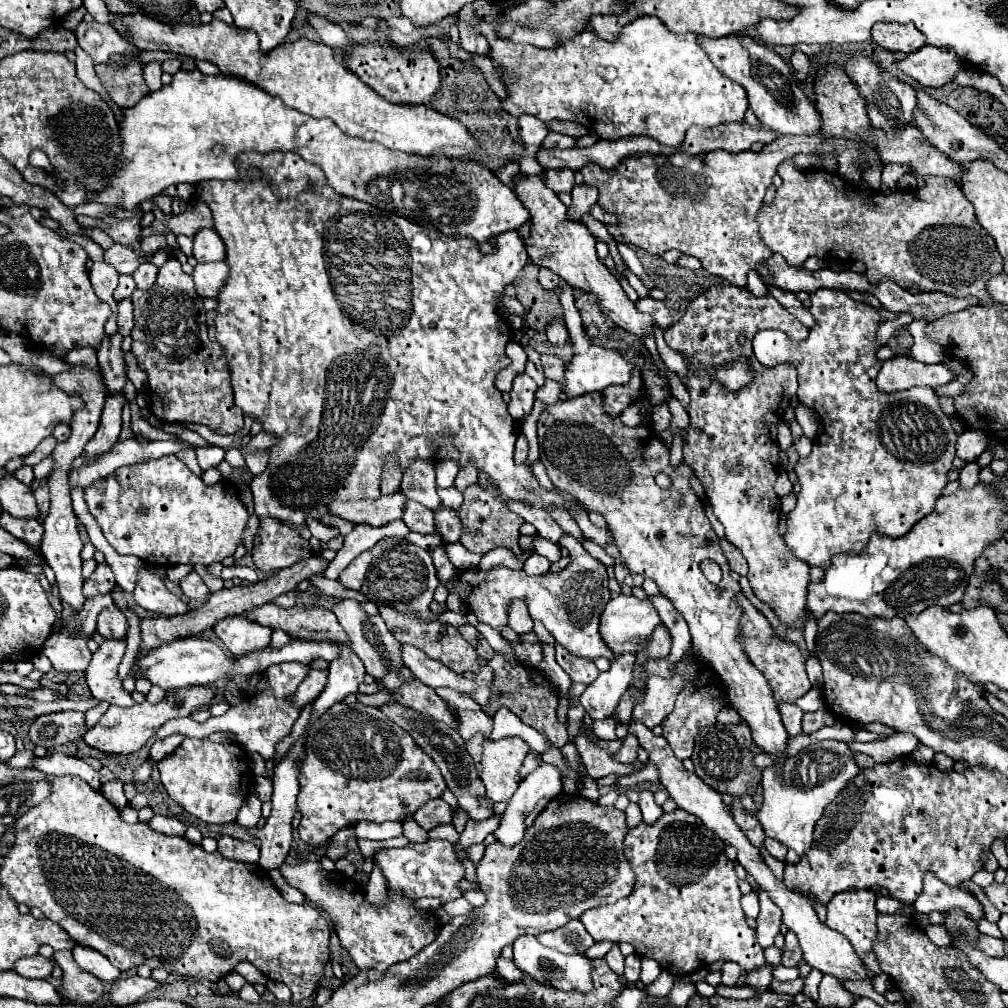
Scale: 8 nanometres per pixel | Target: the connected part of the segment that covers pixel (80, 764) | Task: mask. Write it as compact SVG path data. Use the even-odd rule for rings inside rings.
M49 752L45 758L35 758L33 768L47 772L49 776L79 776L83 778L93 790L99 790L99 772L93 770L87 762L77 756L67 756L61 752Z

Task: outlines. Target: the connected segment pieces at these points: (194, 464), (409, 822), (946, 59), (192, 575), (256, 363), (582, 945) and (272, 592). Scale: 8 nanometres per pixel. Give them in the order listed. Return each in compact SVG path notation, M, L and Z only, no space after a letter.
M194 449L182 450L176 454L177 458L179 458L182 462L184 462L188 468L196 475L202 476L204 473L200 466L198 465L196 453Z
M413 814L407 816L407 820L403 820L403 834L409 838L409 842L423 842L427 838L427 832L415 822Z
M923 46L917 52L907 54L903 60L897 60L895 66L919 84L939 88L947 84L955 76L955 72L963 70L965 62L957 58L951 48Z
M189 572L181 582L179 582L183 594L189 598L189 600L205 600L211 592L209 588L205 586L205 582L201 580L201 576L197 572Z
M273 152L273 154L243 154L241 164L257 166L263 172L259 180L207 180L197 184L195 196L205 200L213 212L215 232L223 238L227 246L227 264L229 264L229 278L221 288L217 300L217 342L223 346L229 366L231 366L231 386L235 392L235 406L243 414L251 414L255 422L261 424L265 432L271 432L279 438L279 442L269 448L269 464L267 470L253 478L251 492L255 500L255 514L275 518L283 524L301 526L309 518L319 520L325 514L331 514L327 508L327 500L361 500L361 498L379 498L379 484L385 470L385 454L395 454L399 460L399 468L405 472L409 464L417 458L439 462L439 460L453 460L461 468L467 464L475 464L479 474L487 474L491 484L499 488L511 500L523 500L541 510L561 508L571 516L577 512L587 512L571 494L561 490L545 490L533 468L523 462L515 464L515 440L517 430L515 422L507 412L507 402L501 398L501 392L495 388L497 374L509 366L509 358L505 356L505 346L511 340L511 328L507 326L505 316L499 312L499 298L507 284L511 284L517 272L527 262L527 248L515 230L505 232L499 236L497 252L483 254L475 240L471 238L453 238L445 236L433 228L425 228L421 224L409 222L403 216L393 212L375 208L371 204L349 200L333 192L327 186L323 172L307 164L301 156L289 152Z
M571 920L553 932L539 934L537 938L541 944L555 948L563 954L585 954L587 948L591 948L595 944L595 940L587 934L581 920Z
M309 556L309 558L293 564L291 568L279 570L277 574L273 574L273 576L269 576L269 578L265 578L265 580L261 580L257 584L233 586L233 588L223 588L219 592L213 592L209 596L209 602L205 602L199 608L193 608L187 614L179 614L179 616L171 616L171 618L143 618L141 624L139 624L139 630L141 630L141 646L139 646L139 652L137 654L151 652L151 648L157 648L159 644L165 644L165 642L171 642L171 640L183 640L187 636L197 636L203 630L213 628L219 620L223 620L223 616L227 618L227 616L233 616L233 614L241 614L245 610L251 610L255 606L263 606L263 604L271 602L275 596L287 594L287 592L295 590L301 580L309 580L313 574L325 572L327 566L329 566L329 562L323 560L321 556Z

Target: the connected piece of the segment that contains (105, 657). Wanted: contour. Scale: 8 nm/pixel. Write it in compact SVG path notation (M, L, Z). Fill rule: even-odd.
M105 640L93 654L93 660L85 672L91 696L95 700L105 700L115 706L133 706L133 698L125 692L117 668L125 654L125 642Z

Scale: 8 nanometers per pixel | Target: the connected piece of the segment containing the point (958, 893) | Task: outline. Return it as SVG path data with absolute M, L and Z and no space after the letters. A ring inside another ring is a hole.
M933 874L925 876L923 892L915 900L913 908L915 908L915 912L921 912L921 914L929 914L933 910L947 912L951 908L961 908L973 920L983 918L983 908L973 894L967 894L961 888L951 888L951 886L943 884L941 880L937 880Z

